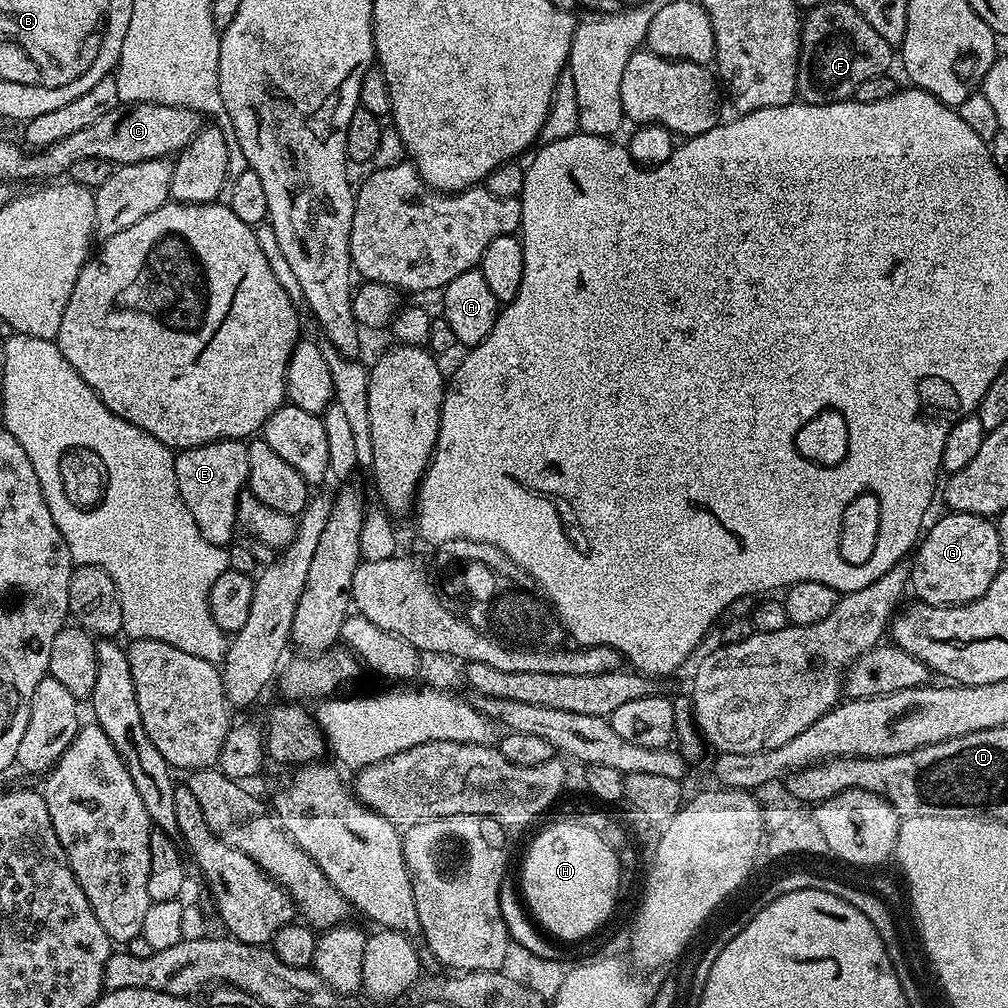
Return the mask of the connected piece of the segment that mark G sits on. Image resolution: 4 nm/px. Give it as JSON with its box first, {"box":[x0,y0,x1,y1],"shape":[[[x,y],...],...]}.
{"box":[910,512,1001,606],"shape":[[[948,512],[941,520],[936,520],[933,524],[931,521],[930,527],[917,543],[910,560],[910,588],[913,593],[916,591],[915,599],[921,604],[933,604],[934,606],[969,604],[982,598],[982,594],[990,590],[990,582],[994,582],[1001,567],[998,530],[995,523],[989,517],[978,514]]]}

